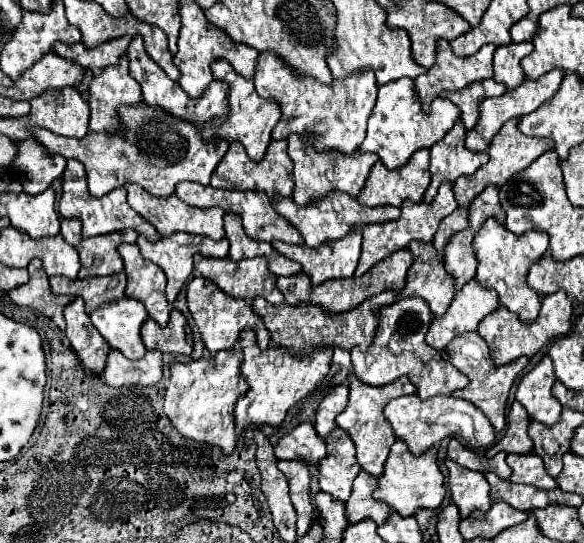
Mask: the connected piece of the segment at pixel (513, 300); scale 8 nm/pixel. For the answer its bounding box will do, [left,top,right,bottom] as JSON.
[474,220,548,324]

